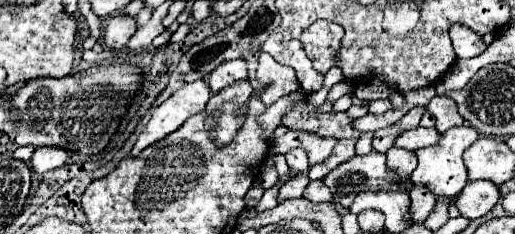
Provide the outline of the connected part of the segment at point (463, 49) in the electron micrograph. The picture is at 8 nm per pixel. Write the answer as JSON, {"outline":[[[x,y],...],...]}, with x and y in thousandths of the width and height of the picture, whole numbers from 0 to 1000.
{"outline":[[[883,103],[876,120],[876,171],[880,171],[887,248],[918,248],[918,239],[930,239],[942,222],[942,188],[938,188],[934,154],[899,103]]]}

